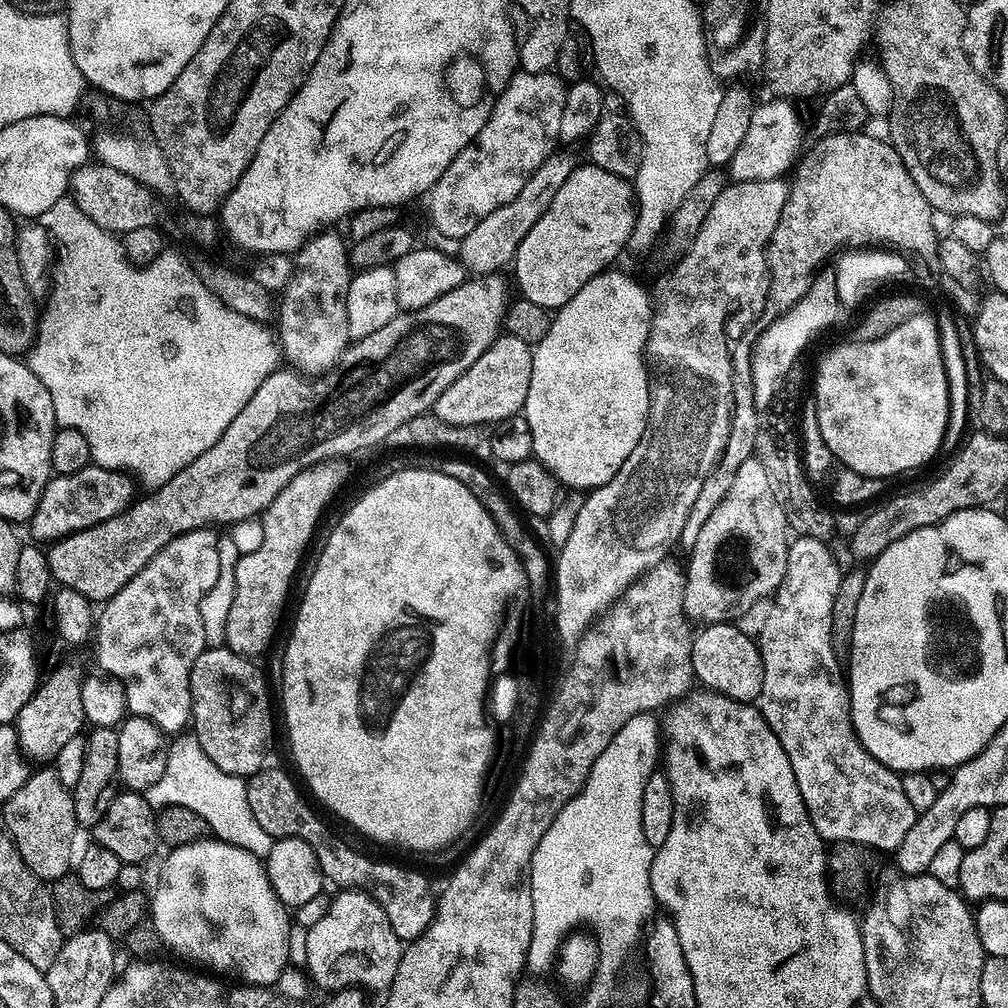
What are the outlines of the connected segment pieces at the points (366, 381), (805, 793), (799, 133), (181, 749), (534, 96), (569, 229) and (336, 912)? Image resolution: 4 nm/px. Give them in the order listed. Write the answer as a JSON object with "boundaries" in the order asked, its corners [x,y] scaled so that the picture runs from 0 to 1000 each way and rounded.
{"boundaries":[[[[496,272],[469,273],[467,276],[461,276],[454,284],[450,284],[450,288],[438,292],[438,296],[431,296],[431,300],[427,300],[415,308],[410,310],[394,309],[393,313],[387,315],[387,319],[383,319],[383,323],[378,323],[376,327],[363,331],[363,335],[348,338],[345,346],[337,352],[335,360],[320,373],[303,375],[292,367],[269,369],[264,375],[264,379],[260,379],[260,383],[256,383],[256,387],[252,387],[252,395],[248,395],[248,399],[244,399],[244,403],[240,403],[236,415],[232,415],[232,419],[228,419],[228,423],[224,423],[224,431],[220,431],[220,435],[216,435],[216,438],[212,438],[212,442],[208,442],[208,446],[204,446],[204,450],[196,450],[196,454],[192,454],[192,458],[188,458],[188,462],[177,466],[177,470],[173,470],[173,474],[169,474],[169,478],[165,478],[159,484],[150,485],[146,490],[143,490],[147,492],[141,493],[140,496],[138,493],[116,512],[111,512],[109,515],[88,524],[71,528],[67,532],[62,532],[55,537],[47,545],[53,576],[57,580],[77,585],[77,589],[81,589],[92,597],[106,597],[109,593],[113,593],[113,589],[117,589],[117,585],[121,585],[121,581],[125,581],[125,577],[133,574],[170,538],[173,532],[180,532],[203,522],[234,520],[237,516],[248,515],[249,512],[257,513],[262,505],[268,502],[268,498],[272,498],[272,494],[277,488],[297,468],[304,466],[310,460],[317,460],[320,456],[330,454],[345,454],[348,453],[348,448],[353,448],[356,444],[369,444],[372,440],[377,439],[380,441],[385,436],[387,427],[395,427],[395,423],[399,423],[399,419],[407,419],[407,415],[422,412],[432,402],[438,387],[442,387],[442,383],[446,383],[446,379],[450,379],[450,375],[454,375],[459,369],[466,367],[466,363],[470,363],[470,359],[474,359],[474,355],[478,355],[478,351],[482,351],[482,347],[492,338],[492,334],[497,332],[500,311],[503,310],[506,301],[504,286],[500,283],[498,275],[499,273]]],[[[790,532],[782,541],[780,567],[752,630],[758,649],[752,701],[772,736],[776,736],[776,744],[780,744],[796,796],[813,830],[819,835],[838,833],[841,837],[858,837],[861,841],[885,847],[907,819],[911,808],[907,800],[903,800],[903,792],[895,788],[893,770],[861,747],[845,719],[843,688],[825,644],[825,602],[835,563],[829,561],[824,546],[817,539],[813,532]]],[[[766,97],[763,100],[763,103],[755,102],[749,108],[744,117],[744,125],[741,126],[740,137],[736,138],[736,143],[732,145],[731,152],[725,159],[727,180],[752,181],[775,178],[779,174],[777,171],[781,172],[795,154],[794,142],[800,139],[800,127],[799,124],[794,124],[794,115],[786,104],[789,102],[778,97]]],[[[183,726],[172,734],[174,735],[170,735],[166,741],[166,760],[161,772],[143,784],[149,801],[158,804],[169,798],[183,800],[200,810],[207,824],[215,832],[234,838],[258,852],[265,852],[272,831],[257,818],[248,802],[243,773],[217,764],[216,760],[204,751],[204,746],[200,744],[193,727]]],[[[513,70],[493,95],[486,117],[482,117],[482,125],[478,125],[471,139],[448,158],[438,177],[435,177],[428,190],[424,191],[425,210],[429,213],[428,225],[438,231],[441,239],[459,238],[466,228],[470,228],[470,224],[474,224],[474,220],[478,220],[478,216],[482,216],[482,212],[490,212],[494,204],[502,204],[502,200],[511,196],[518,185],[522,185],[526,173],[530,173],[530,169],[534,169],[534,165],[538,165],[538,161],[542,161],[542,157],[553,150],[558,105],[562,105],[563,88],[561,80],[556,80],[552,74],[551,70],[534,73]]],[[[579,161],[576,167],[568,166],[565,177],[550,192],[542,212],[526,224],[526,232],[514,244],[510,267],[515,293],[541,308],[551,308],[565,300],[585,276],[600,269],[606,263],[603,261],[622,247],[632,209],[629,187],[624,180],[586,161]]],[[[337,883],[332,886],[325,894],[325,902],[323,907],[319,907],[319,911],[315,911],[315,915],[312,915],[312,919],[306,922],[306,930],[304,931],[304,964],[308,969],[309,975],[313,976],[317,980],[322,980],[322,985],[343,984],[346,982],[364,982],[369,984],[380,985],[391,974],[391,966],[395,966],[395,954],[397,953],[397,945],[399,943],[399,934],[395,931],[395,927],[391,927],[391,923],[387,919],[387,911],[383,911],[383,907],[379,903],[379,899],[375,899],[375,895],[371,895],[371,891],[367,891],[361,885],[352,883]]]]}

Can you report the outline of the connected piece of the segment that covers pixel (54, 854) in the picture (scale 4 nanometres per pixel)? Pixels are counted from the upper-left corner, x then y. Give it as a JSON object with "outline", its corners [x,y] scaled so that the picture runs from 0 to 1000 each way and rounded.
{"outline":[[[40,760],[37,762],[40,763],[37,766],[35,763],[29,769],[28,775],[12,791],[3,795],[4,813],[2,813],[2,817],[7,821],[22,855],[26,855],[28,862],[40,873],[55,875],[61,873],[63,869],[68,868],[69,858],[73,853],[71,832],[74,831],[75,825],[77,826],[75,809],[73,808],[73,792],[71,791],[71,783],[63,779],[62,772],[58,772],[55,761]]]}

